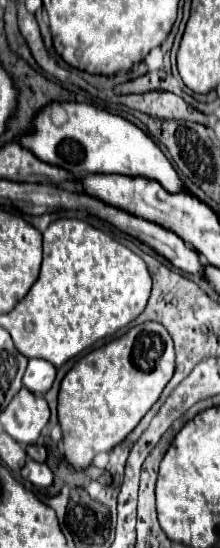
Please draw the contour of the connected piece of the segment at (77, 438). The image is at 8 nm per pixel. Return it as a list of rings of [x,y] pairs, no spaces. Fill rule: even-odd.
[[[146,321],[122,337],[84,355],[62,379],[58,421],[64,433],[66,461],[76,469],[90,467],[96,453],[110,451],[140,423],[174,375],[174,343],[164,325]]]

